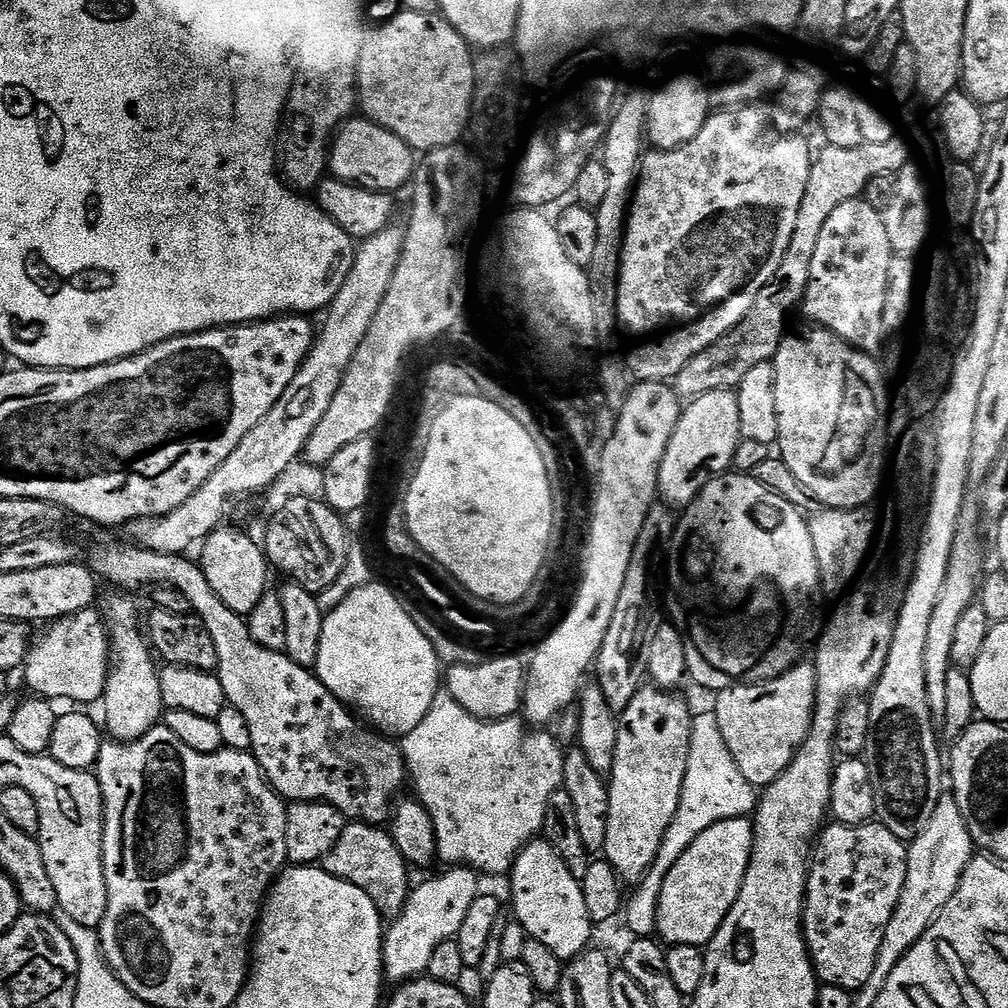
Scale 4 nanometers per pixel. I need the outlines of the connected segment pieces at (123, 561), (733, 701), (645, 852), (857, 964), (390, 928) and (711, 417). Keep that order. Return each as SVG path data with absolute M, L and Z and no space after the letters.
M104 544L101 548L94 549L90 561L93 573L103 583L105 580L116 587L113 589L123 590L128 594L132 594L135 588L144 588L147 584L152 584L151 586L176 588L178 594L186 597L186 602L190 602L192 612L202 622L202 626L210 630L214 650L218 650L218 666L215 673L222 682L224 699L231 707L241 712L242 718L246 718L246 726L250 726L252 757L258 762L268 785L275 790L277 796L288 802L322 802L337 808L349 821L383 825L393 811L394 801L401 795L400 787L403 784L405 787L406 784L406 769L401 749L397 745L395 748L391 739L367 727L364 729L352 724L353 713L337 700L333 692L326 690L324 683L305 665L290 659L287 652L275 652L255 644L248 633L245 617L230 610L226 602L222 602L222 598L214 594L210 582L206 582L206 574L195 559L187 560L189 557L184 554L175 556L138 548L132 544L125 545Z
M797 662L797 664L788 672L784 672L778 678L773 680L762 680L759 682L736 682L731 686L724 688L718 693L715 693L714 711L718 718L718 730L722 730L722 738L726 738L726 750L730 750L730 754L734 758L734 762L738 762L738 770L742 770L742 774L746 777L746 782L750 782L753 788L763 790L768 785L778 779L786 769L792 764L792 759L796 756L796 751L802 746L802 742L806 742L806 738L810 734L810 726L814 718L814 706L816 705L816 670L811 663L804 664L805 662Z
M650 686L641 687L634 694L630 706L626 706L626 710L619 713L618 746L614 750L616 767L614 778L607 781L610 814L606 822L606 846L602 856L625 885L635 886L643 880L654 858L658 858L662 838L666 838L666 830L670 830L674 814L678 814L682 782L686 778L693 719L693 713L688 713L687 706L676 694Z
M869 822L867 824L837 824L829 823L821 831L815 841L810 863L808 865L808 881L804 891L804 941L808 943L808 957L812 959L812 968L816 972L817 981L820 984L830 986L842 986L842 990L853 994L860 991L866 982L870 982L870 974L874 974L874 962L878 962L878 946L882 946L882 938L886 934L886 922L894 914L898 902L902 898L902 886L906 886L906 874L908 873L908 844L900 840L886 826L879 822Z
M463 866L444 870L441 876L411 889L406 906L387 925L384 933L384 974L389 981L407 982L427 973L434 950L453 939L466 918L466 910L476 901L477 873Z
M727 388L726 390L710 390L710 394L702 394L701 396L696 397L695 400L687 401L687 403L683 405L678 422L674 426L672 433L669 436L669 442L664 447L664 453L660 458L660 464L656 467L656 472L654 475L655 491L660 491L661 498L664 499L668 504L681 504L681 506L687 506L691 504L692 501L696 499L696 495L702 491L702 489L704 489L705 484L707 484L709 480L725 475L725 473L732 468L732 459L738 450L741 439L740 423L738 422L738 400L733 389Z

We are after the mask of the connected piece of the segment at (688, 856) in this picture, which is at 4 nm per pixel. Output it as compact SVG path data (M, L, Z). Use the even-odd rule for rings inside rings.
M751 819L718 822L710 826L710 830L702 830L702 834L686 846L686 854L670 866L670 874L666 874L662 882L662 898L658 898L656 919L659 939L668 946L707 946L714 934L718 934L742 890L742 878L746 878L751 853Z

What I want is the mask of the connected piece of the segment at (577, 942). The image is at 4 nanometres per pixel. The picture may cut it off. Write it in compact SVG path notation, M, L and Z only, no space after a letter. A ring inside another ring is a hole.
M543 838L528 841L516 856L510 873L512 880L512 908L515 923L521 924L529 937L544 943L558 958L565 962L581 956L592 940L594 925L586 910L584 885L566 870L566 862L554 854Z

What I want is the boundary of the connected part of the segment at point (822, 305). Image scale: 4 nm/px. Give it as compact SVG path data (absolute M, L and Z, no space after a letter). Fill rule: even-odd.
M864 198L842 202L826 218L822 234L818 234L818 246L814 246L814 258L810 258L810 282L802 301L802 312L809 316L813 325L833 332L852 347L862 352L876 354L882 344L882 302L886 296L886 266L894 255L892 247L884 237L881 213L875 203Z

